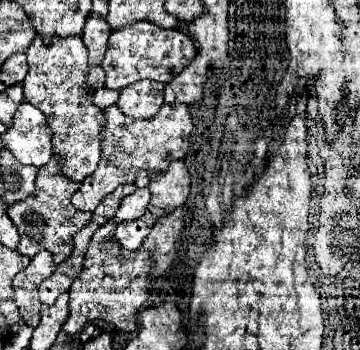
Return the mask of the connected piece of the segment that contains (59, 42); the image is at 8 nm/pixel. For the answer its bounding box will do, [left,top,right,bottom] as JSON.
[23,36,103,182]

